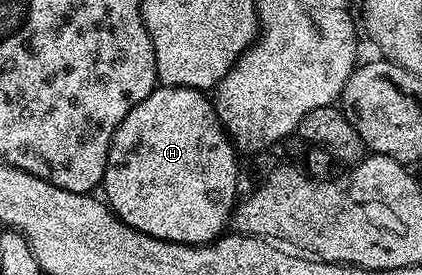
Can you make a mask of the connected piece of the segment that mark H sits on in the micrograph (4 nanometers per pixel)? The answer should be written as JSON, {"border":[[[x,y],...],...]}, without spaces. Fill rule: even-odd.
{"border":[[[164,85],[137,103],[117,127],[109,147],[101,193],[121,220],[145,235],[182,245],[209,245],[224,236],[235,211],[235,192],[239,189],[238,159],[235,146],[217,119],[212,98],[201,89]]]}

